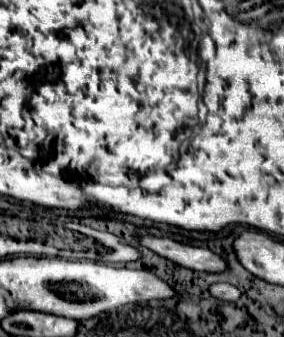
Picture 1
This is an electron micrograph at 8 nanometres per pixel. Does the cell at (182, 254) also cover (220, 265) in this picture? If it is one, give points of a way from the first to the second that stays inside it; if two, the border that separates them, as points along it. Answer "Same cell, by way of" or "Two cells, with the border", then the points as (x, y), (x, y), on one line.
Same cell, by way of (201, 259)

